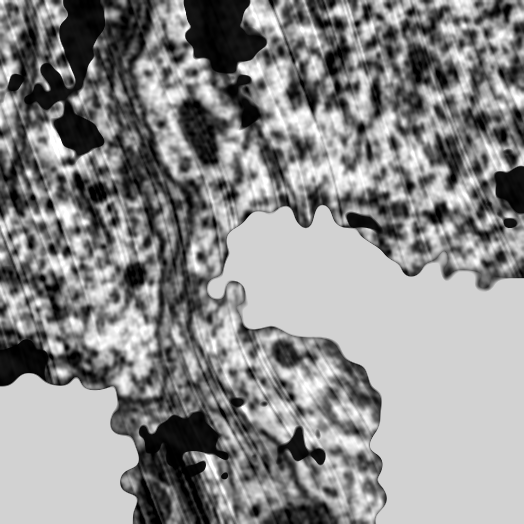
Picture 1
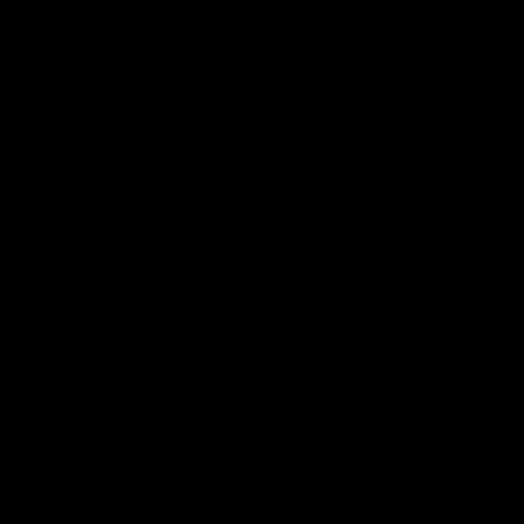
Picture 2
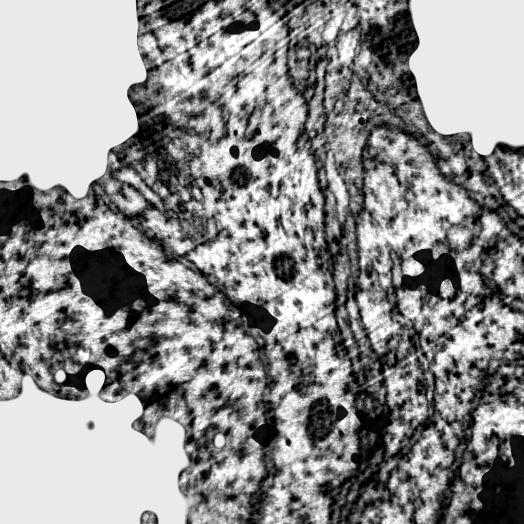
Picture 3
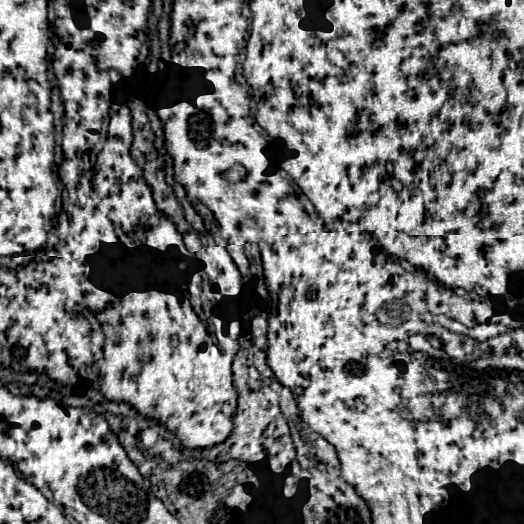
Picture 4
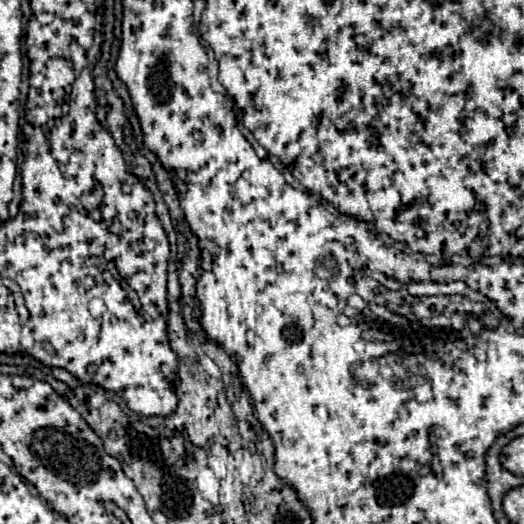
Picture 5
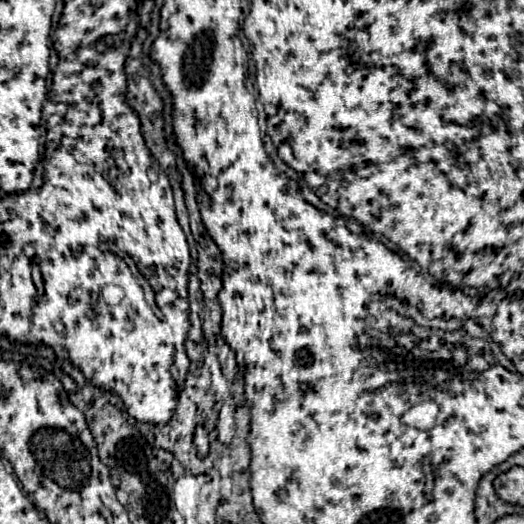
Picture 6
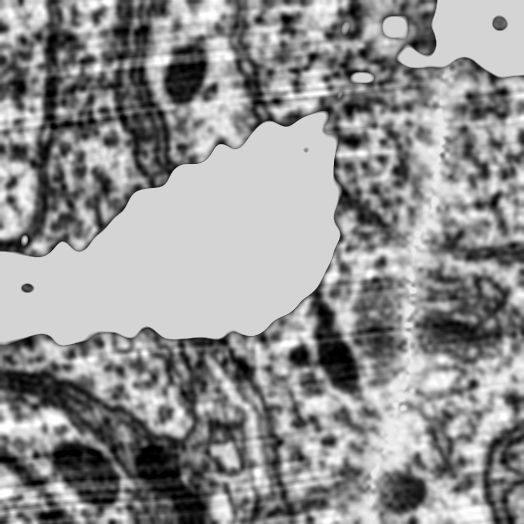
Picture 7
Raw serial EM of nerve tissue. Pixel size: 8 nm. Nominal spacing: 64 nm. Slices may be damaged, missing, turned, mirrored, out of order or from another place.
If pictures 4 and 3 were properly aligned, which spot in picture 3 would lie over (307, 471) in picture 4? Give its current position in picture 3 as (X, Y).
(321, 44)

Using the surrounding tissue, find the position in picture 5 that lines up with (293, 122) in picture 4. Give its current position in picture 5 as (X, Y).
(246, 79)

